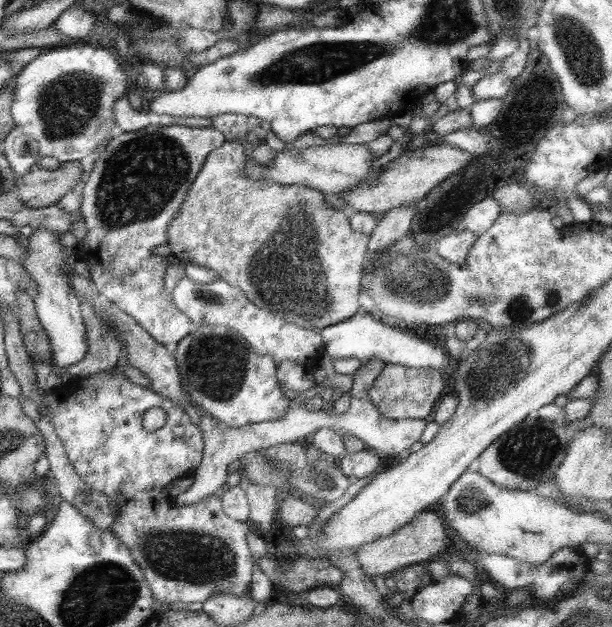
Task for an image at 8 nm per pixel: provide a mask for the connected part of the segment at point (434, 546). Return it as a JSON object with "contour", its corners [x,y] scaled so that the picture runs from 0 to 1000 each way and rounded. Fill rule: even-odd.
{"contour":[[[703,815],[681,818],[665,836],[655,837],[641,850],[585,871],[580,876],[582,895],[598,917],[608,920],[618,915],[631,920],[673,898],[696,898],[696,892],[712,882],[727,882],[729,853],[732,847],[722,825]]]}

